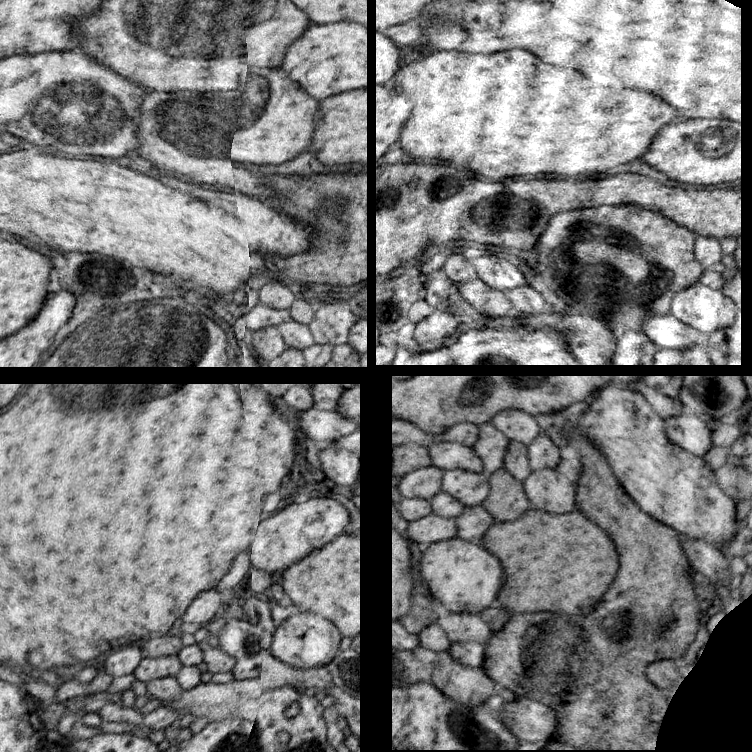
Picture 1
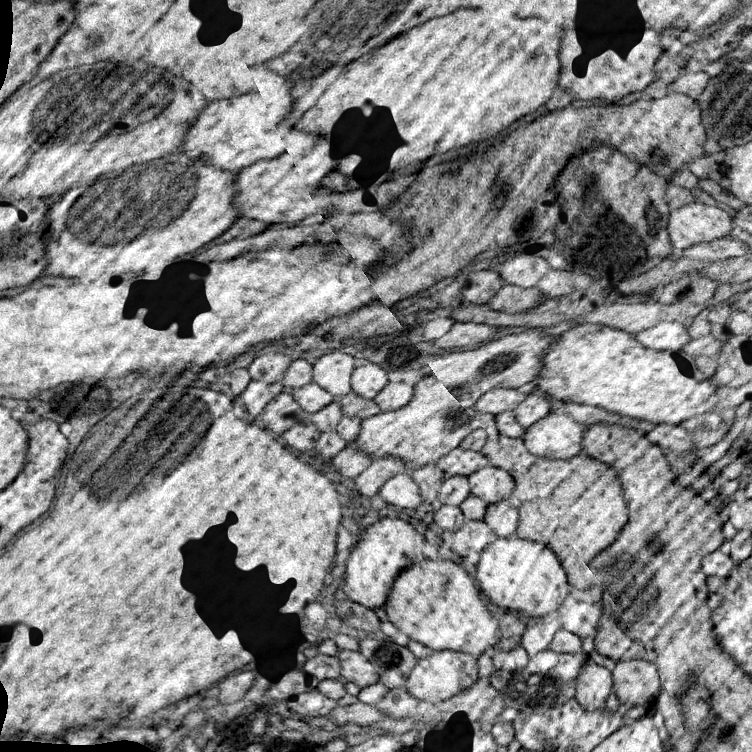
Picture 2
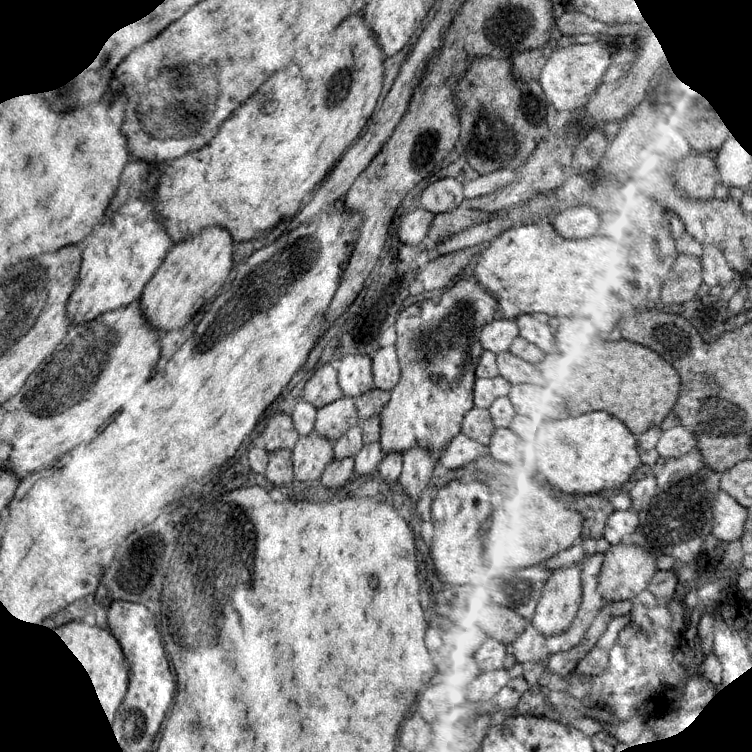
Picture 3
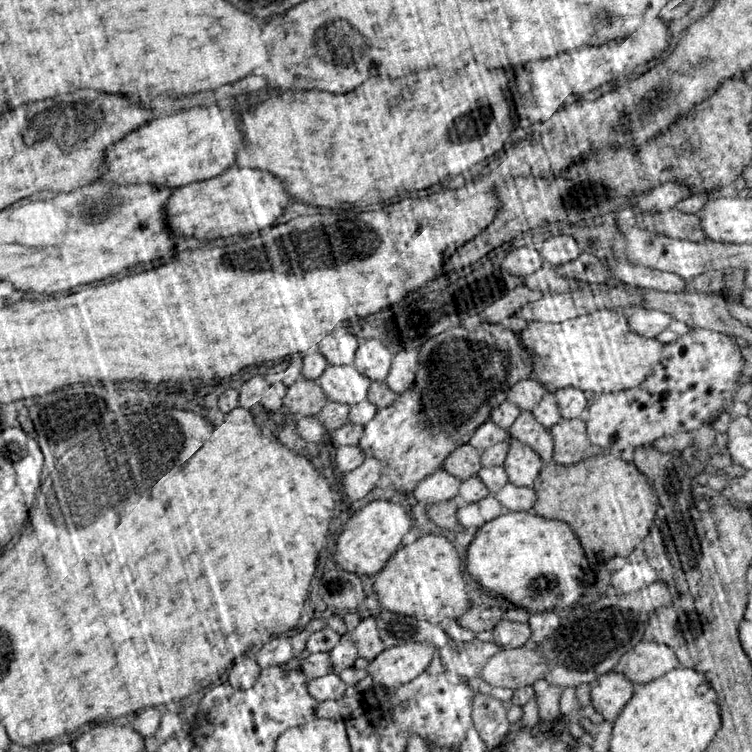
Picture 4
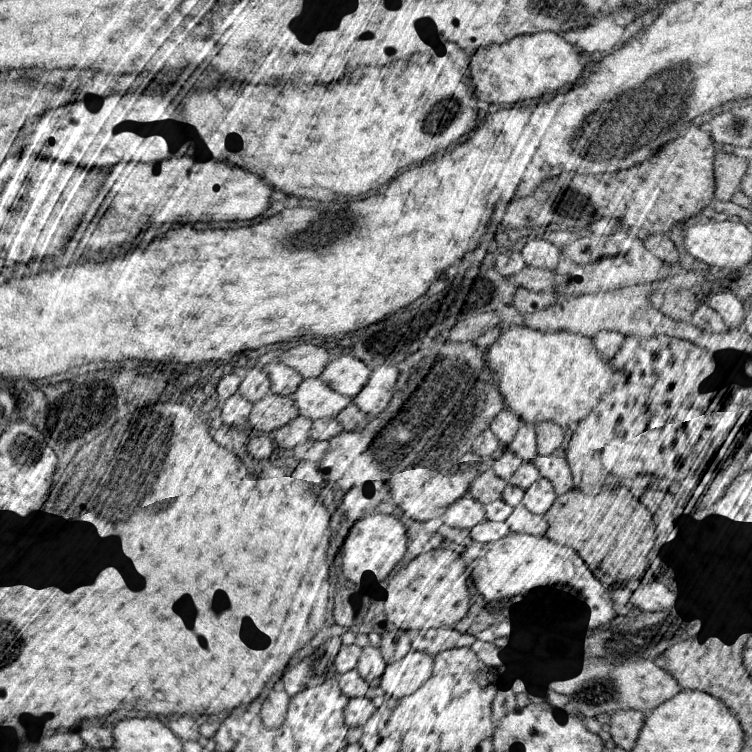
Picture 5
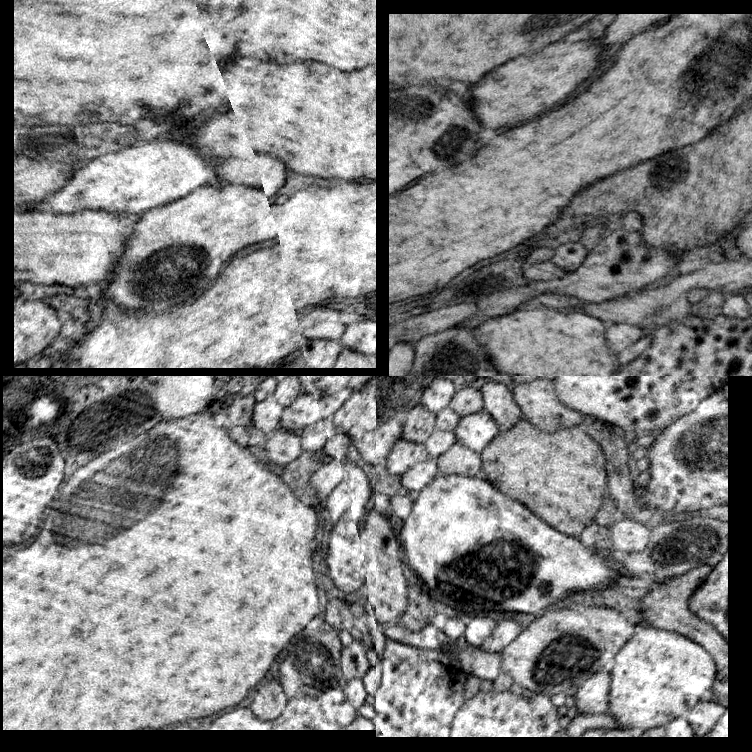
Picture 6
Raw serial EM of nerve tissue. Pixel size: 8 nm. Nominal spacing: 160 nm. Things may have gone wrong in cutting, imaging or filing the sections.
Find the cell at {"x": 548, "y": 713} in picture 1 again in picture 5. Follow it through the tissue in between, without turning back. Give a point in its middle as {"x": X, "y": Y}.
{"x": 586, "y": 684}

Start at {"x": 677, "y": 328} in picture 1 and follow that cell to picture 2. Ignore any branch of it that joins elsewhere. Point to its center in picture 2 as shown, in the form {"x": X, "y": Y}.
{"x": 725, "y": 249}

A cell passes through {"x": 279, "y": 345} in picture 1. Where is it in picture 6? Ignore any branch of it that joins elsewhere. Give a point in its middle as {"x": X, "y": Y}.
{"x": 304, "y": 410}

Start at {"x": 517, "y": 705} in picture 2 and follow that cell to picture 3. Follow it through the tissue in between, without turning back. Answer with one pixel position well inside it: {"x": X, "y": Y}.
{"x": 680, "y": 519}

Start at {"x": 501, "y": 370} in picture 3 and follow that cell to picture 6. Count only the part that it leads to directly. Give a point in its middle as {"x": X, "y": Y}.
{"x": 497, "y": 402}

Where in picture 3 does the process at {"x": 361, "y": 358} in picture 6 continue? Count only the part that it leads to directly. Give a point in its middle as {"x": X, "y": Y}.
{"x": 332, "y": 421}

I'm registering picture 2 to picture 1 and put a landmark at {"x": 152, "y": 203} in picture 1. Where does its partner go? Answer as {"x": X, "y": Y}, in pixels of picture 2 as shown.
{"x": 96, "y": 312}

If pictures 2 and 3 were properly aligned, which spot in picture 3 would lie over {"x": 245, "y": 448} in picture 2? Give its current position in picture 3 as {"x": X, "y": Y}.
{"x": 294, "y": 512}

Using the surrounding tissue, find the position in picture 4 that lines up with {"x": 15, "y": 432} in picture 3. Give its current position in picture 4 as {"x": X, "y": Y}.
{"x": 38, "y": 235}

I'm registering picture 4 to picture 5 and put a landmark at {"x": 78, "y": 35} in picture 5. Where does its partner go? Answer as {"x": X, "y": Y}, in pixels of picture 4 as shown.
{"x": 110, "y": 73}

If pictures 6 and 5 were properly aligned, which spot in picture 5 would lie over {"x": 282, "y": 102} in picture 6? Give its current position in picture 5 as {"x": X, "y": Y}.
{"x": 240, "y": 123}

